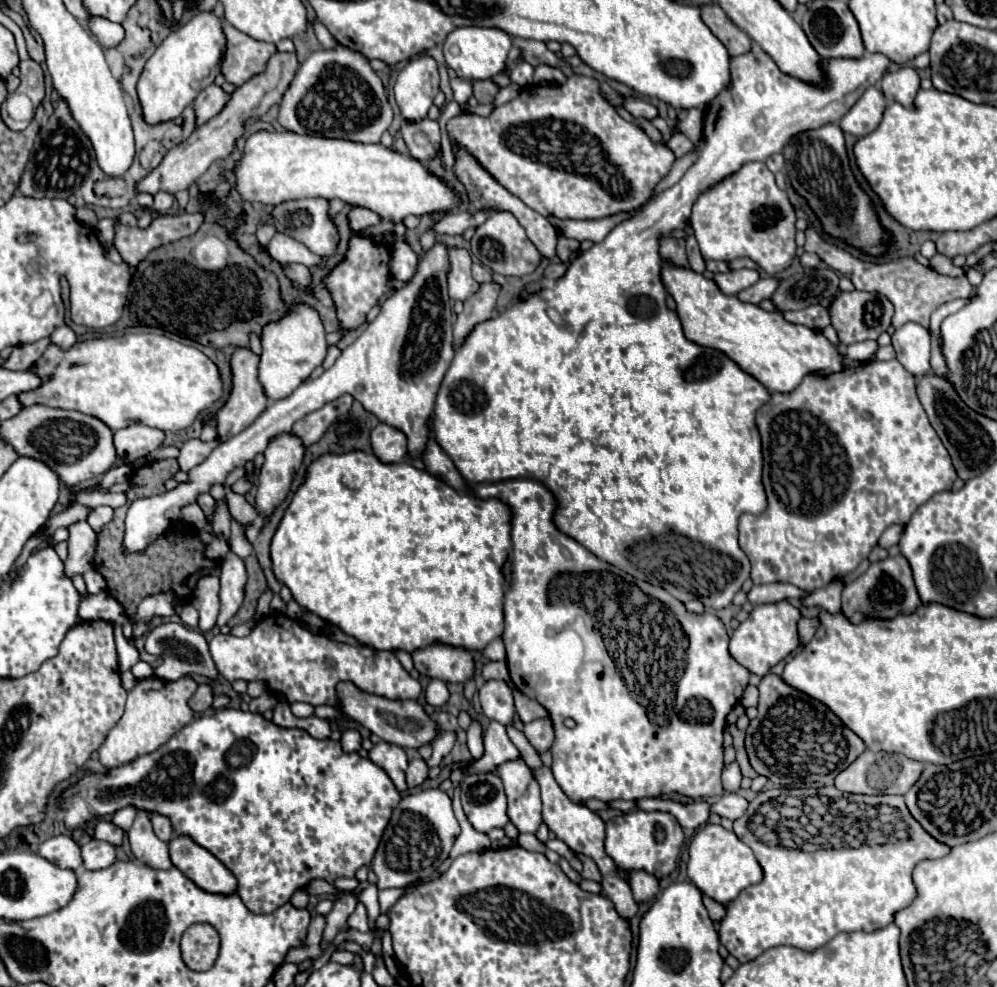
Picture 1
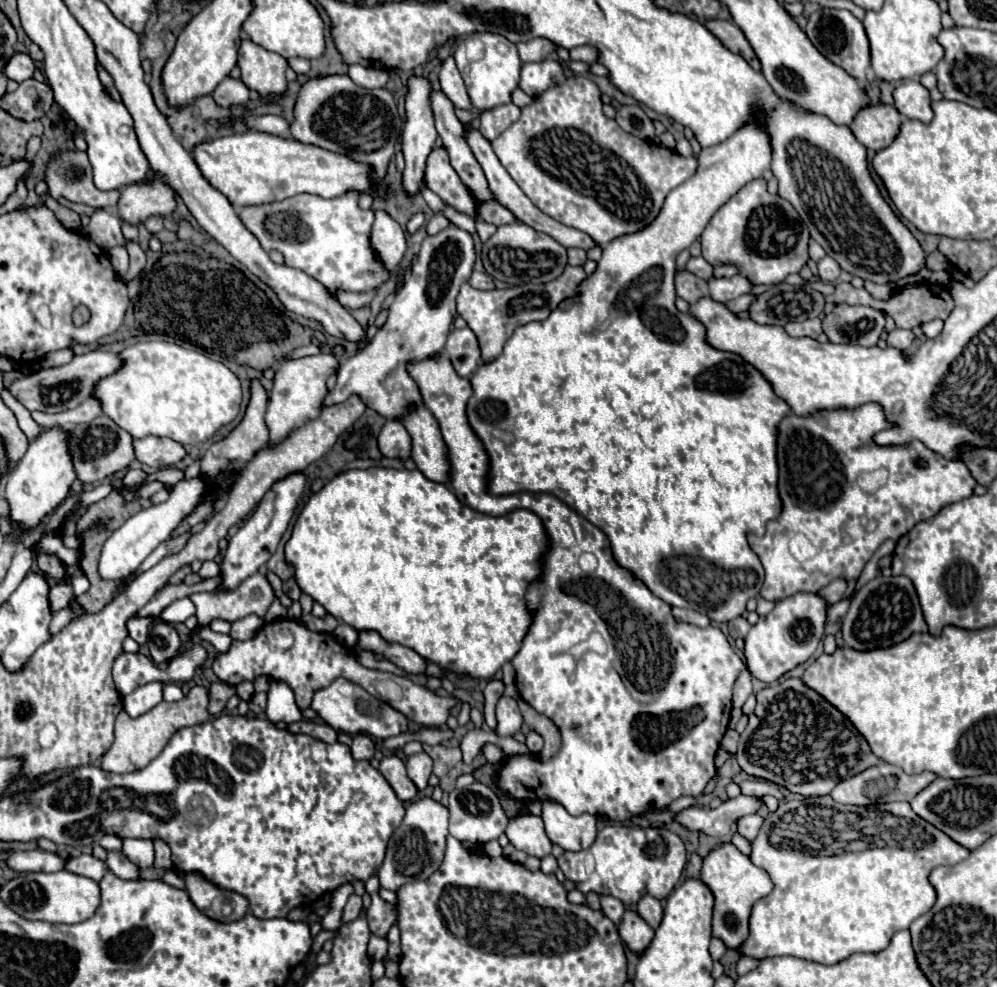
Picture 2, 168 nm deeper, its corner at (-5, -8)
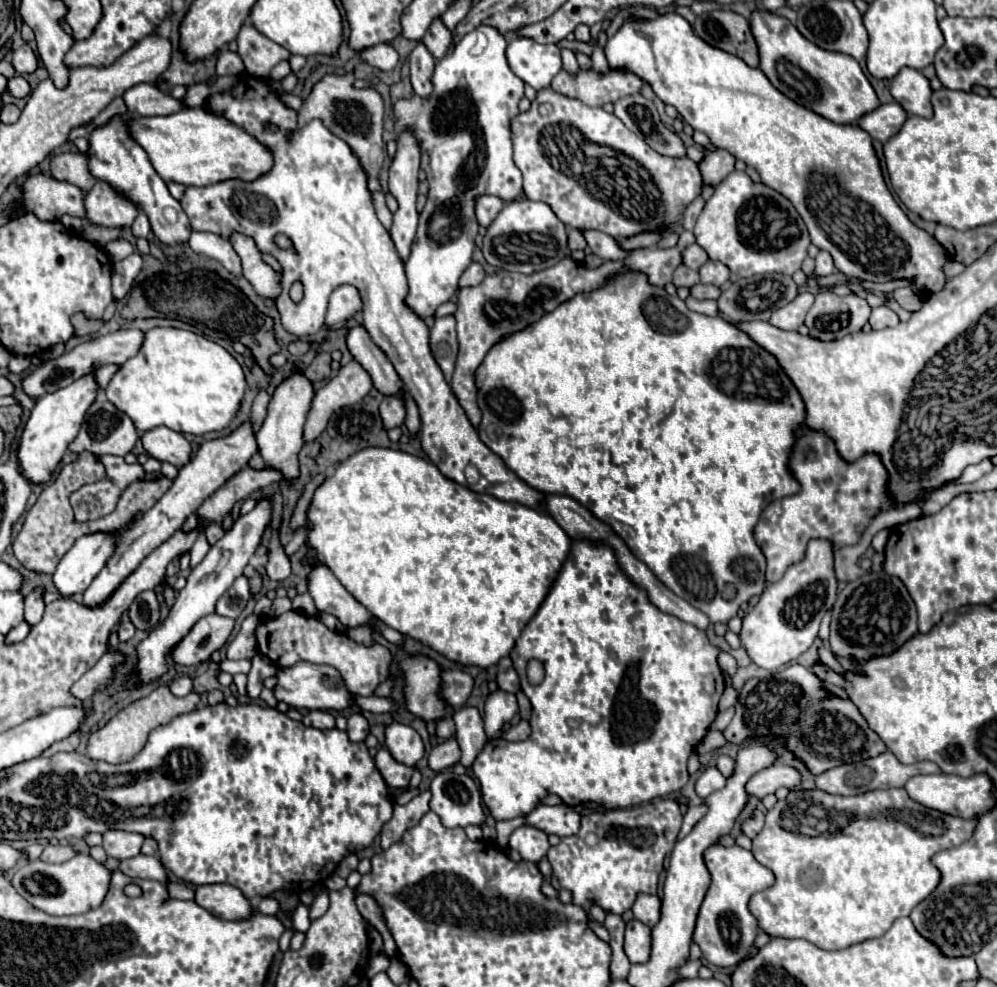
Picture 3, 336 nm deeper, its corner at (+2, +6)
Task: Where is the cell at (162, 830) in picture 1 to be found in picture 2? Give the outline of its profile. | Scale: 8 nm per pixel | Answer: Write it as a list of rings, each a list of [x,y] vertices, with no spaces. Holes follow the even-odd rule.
[[[156,838],[154,840],[154,850],[156,850],[156,858],[154,858],[154,868],[164,868],[170,870],[172,868],[172,860],[170,860],[170,848],[164,840]]]

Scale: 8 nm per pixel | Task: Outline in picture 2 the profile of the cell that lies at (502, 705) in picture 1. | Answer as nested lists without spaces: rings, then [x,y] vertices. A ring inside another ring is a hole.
[[[502,696],[496,706],[496,734],[498,736],[514,736],[522,726],[522,714],[518,710],[518,702],[514,698]]]

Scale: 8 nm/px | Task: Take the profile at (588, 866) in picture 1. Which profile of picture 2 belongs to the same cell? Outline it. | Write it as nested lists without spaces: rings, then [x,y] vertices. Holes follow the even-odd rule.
[[[600,896],[600,904],[602,904],[602,912],[614,922],[614,926],[618,926],[624,916],[624,904],[614,896]]]

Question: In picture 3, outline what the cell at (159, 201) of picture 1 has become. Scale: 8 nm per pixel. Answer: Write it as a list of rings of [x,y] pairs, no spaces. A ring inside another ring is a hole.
[[[139,212],[131,228],[133,228],[133,234],[135,234],[137,238],[139,238],[139,236],[149,236],[151,226],[149,226],[149,218],[147,218],[147,214],[145,214],[145,212]]]

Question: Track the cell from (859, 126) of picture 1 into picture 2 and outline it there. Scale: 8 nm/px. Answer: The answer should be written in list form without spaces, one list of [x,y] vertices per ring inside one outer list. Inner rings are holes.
[[[870,104],[858,112],[850,124],[852,134],[870,150],[882,150],[898,136],[900,112],[890,104]]]

